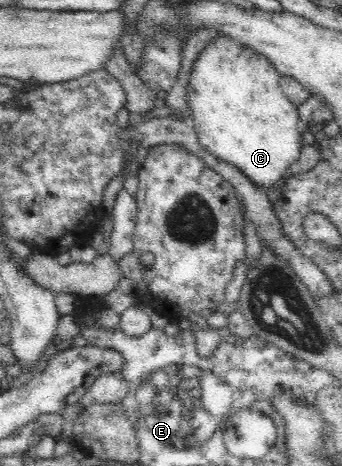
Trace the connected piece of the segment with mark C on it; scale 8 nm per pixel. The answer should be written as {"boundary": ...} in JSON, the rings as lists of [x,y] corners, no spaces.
{"boundary":[[[216,36],[209,41],[209,44],[196,56],[196,61],[193,63],[189,82],[187,83],[187,102],[189,104],[189,112],[192,117],[191,124],[196,132],[196,138],[198,138],[199,147],[206,153],[216,157],[219,161],[224,161],[233,167],[242,171],[244,177],[252,183],[253,185],[258,185],[261,189],[265,189],[268,192],[273,186],[280,185],[282,183],[282,188],[285,187],[286,180],[283,176],[289,172],[296,171],[296,165],[300,155],[303,152],[303,146],[301,140],[301,134],[298,130],[299,115],[297,112],[297,106],[292,103],[285,96],[285,93],[280,87],[280,74],[272,67],[272,64],[268,62],[268,58],[264,58],[262,54],[254,52],[254,50],[246,47],[240,46],[240,44],[230,40],[230,38],[222,38],[222,36]]]}

